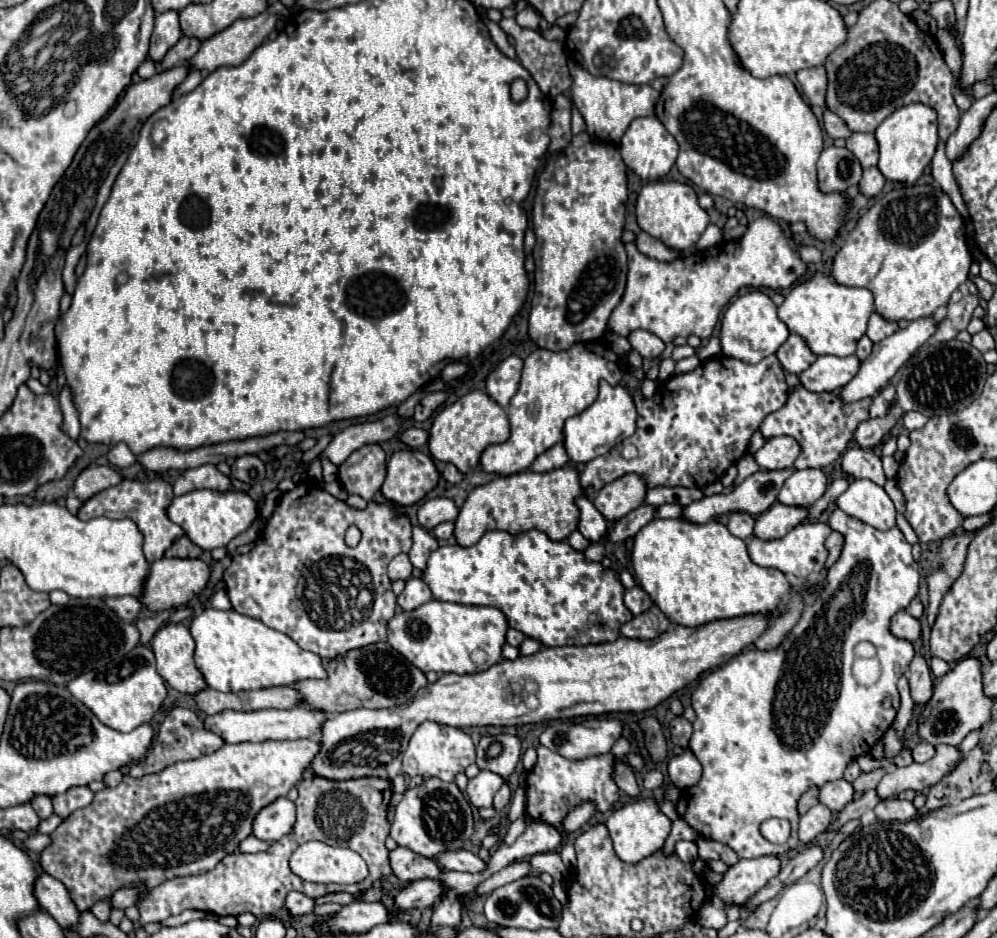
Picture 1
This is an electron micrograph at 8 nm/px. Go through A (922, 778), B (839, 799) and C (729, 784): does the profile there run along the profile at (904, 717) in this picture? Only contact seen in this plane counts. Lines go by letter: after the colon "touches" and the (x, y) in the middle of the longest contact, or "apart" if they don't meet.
A: apart
B: apart
C: touches (899, 699)

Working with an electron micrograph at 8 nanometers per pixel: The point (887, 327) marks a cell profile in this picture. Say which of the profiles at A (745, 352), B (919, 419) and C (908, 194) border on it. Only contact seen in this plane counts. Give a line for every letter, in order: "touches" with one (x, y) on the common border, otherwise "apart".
A: apart
B: apart
C: touches (885, 317)

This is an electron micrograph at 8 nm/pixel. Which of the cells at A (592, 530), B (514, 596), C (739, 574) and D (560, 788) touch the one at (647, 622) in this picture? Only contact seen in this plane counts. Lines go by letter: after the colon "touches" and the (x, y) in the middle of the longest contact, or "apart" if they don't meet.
A: apart
B: touches (625, 623)
C: touches (664, 613)
D: apart

